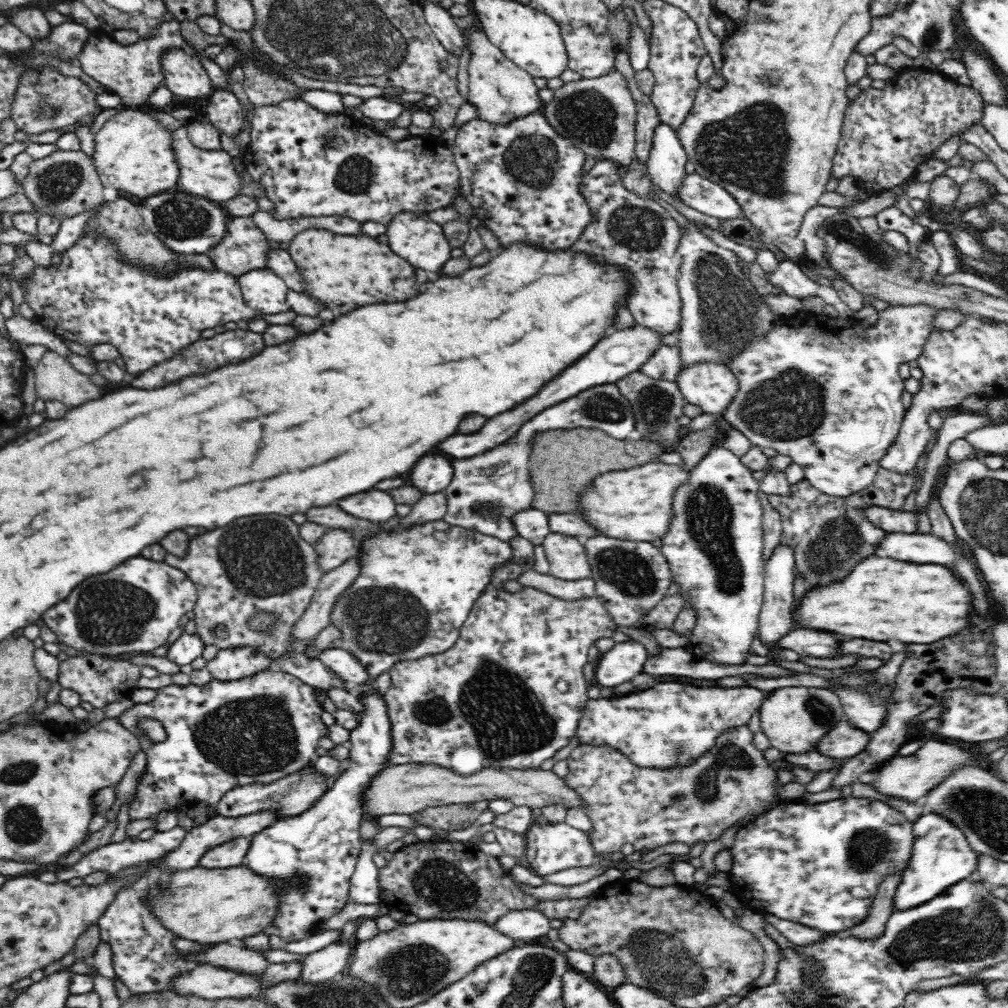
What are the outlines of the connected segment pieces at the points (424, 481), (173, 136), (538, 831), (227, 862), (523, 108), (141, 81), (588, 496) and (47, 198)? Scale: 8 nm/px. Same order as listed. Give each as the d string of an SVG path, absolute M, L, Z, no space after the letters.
M424 456L410 470L410 482L423 494L438 493L450 484L452 480L451 459L442 456Z
M180 127L170 134L170 142L180 166L176 186L184 193L204 197L217 204L226 202L240 194L240 178L232 165L232 156L223 148L220 150L202 150L192 144L187 129Z
M542 818L534 820L531 828L524 834L527 843L526 858L530 870L538 876L554 874L568 868L587 867L597 863L598 858L590 845L588 834L577 830L566 822L550 823Z
M241 837L209 849L198 860L198 866L212 868L228 868L242 865L244 857L250 849L252 837Z
M476 21L474 25L464 28L462 34L470 55L467 66L470 92L468 92L466 101L475 104L479 118L504 124L504 122L510 122L528 113L539 112L543 101L538 97L539 89L534 85L534 77L506 58L498 47L494 48Z
M164 20L156 26L156 30L140 38L134 44L120 44L111 35L99 30L89 31L88 40L80 51L78 61L81 69L90 78L100 83L105 92L118 95L122 99L121 104L126 109L142 109L144 104L160 86L163 85L162 67L160 67L160 54L168 48L180 48L184 46L185 39L180 31L180 21Z
M655 460L628 470L600 474L582 492L578 516L594 527L596 535L634 542L660 539L670 526L674 490L688 480L688 474L680 465Z
M57 148L44 158L32 160L28 174L20 183L34 212L58 217L60 220L91 211L106 202L102 193L104 186L94 168L92 157L80 149L65 151Z

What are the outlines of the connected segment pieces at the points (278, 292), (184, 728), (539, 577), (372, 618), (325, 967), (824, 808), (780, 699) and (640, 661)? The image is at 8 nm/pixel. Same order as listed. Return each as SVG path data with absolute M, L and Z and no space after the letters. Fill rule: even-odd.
M258 269L237 277L246 305L263 314L279 314L289 311L287 304L289 287L274 271Z
M268 669L266 671L259 672L251 677L241 678L240 680L212 680L209 684L204 686L196 686L190 683L188 686L178 686L177 684L170 684L164 688L156 690L156 696L152 701L146 703L136 703L131 708L126 709L119 717L118 721L124 727L134 729L140 733L141 750L146 753L146 767L143 772L142 779L138 782L135 794L132 796L133 800L130 802L128 815L130 820L140 819L152 819L156 820L160 813L163 811L176 811L180 808L183 802L204 802L210 805L216 805L222 796L234 788L242 788L242 786L250 786L250 784L274 784L276 780L282 780L290 774L296 774L296 772L303 770L308 766L308 762L315 757L314 750L318 747L318 741L322 736L326 736L326 724L322 723L320 714L322 714L323 705L316 700L316 689L312 686L308 686L305 682L302 682L296 676L288 674L284 671L276 671ZM146 719L159 720L166 729L167 739L161 743L152 743L152 741L145 738L142 732L143 721Z
M533 569L518 574L514 578L521 586L530 586L542 590L556 598L580 600L584 598L592 598L595 596L595 580L578 579L578 580L562 580L548 573L538 573Z
M434 520L428 524L410 526L406 530L378 532L364 540L364 546L360 544L354 557L360 560L358 578L336 598L329 624L339 630L342 648L364 665L368 671L366 685L372 685L397 662L440 654L454 646L472 604L486 589L486 584L491 582L493 571L512 558L512 547L508 542L477 530L448 526L443 520ZM442 528L448 528L446 542L438 540L436 536L436 532L442 532Z
M334 942L317 952L304 956L302 974L296 981L308 983L308 985L327 984L337 974L347 970L353 954L353 946Z
M843 797L840 800L822 802L821 804L803 804L797 801L781 802L777 808L766 811L748 824L745 824L736 834L734 844L728 849L730 855L732 855L732 868L728 871L728 878L731 882L729 892L732 892L734 897L738 898L745 909L752 909L754 912L762 914L772 914L781 920L790 920L825 933L842 934L846 929L859 925L867 918L872 909L879 884L882 884L884 876L888 872L896 872L896 870L901 872L906 868L914 841L912 826L913 823L894 808L868 798Z
M804 686L775 690L763 700L758 713L761 732L768 737L771 746L788 754L814 751L820 738L844 717L843 704L835 691Z
M630 639L615 643L596 662L596 685L619 688L620 684L643 672L648 657L648 651L639 641Z

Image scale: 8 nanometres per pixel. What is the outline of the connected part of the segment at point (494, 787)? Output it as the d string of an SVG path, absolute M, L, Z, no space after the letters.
M426 764L390 766L380 770L363 793L363 804L368 809L368 818L377 820L391 814L417 816L429 807L445 807L456 804L478 803L482 800L510 800L515 806L528 806L530 809L562 804L566 809L580 807L580 796L565 786L565 781L553 771L542 769L523 770L482 770L466 778L452 770Z

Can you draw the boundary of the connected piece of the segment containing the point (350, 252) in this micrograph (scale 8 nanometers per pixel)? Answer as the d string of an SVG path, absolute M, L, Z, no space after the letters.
M306 229L292 237L287 251L310 290L308 294L340 314L376 302L404 302L419 293L415 266L392 254L386 244L378 244L374 238L340 236L328 229Z

